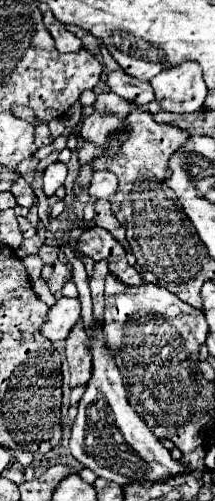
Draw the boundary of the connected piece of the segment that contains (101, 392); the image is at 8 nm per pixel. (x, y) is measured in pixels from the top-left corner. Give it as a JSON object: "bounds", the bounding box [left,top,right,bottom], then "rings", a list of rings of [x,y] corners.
{"bounds":[69,325,183,485],"rings":[[[93,325],[95,341],[91,345],[93,353],[93,375],[87,383],[87,391],[79,401],[79,413],[71,427],[69,451],[71,455],[97,477],[109,479],[123,485],[141,481],[161,481],[183,471],[183,465],[171,457],[171,453],[159,443],[145,421],[131,409],[127,393],[123,387],[121,373],[105,347],[103,329]]]}

